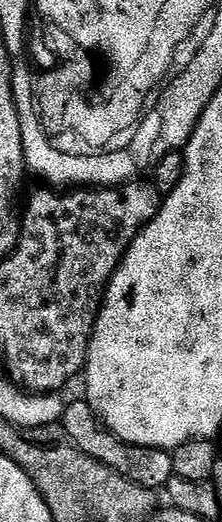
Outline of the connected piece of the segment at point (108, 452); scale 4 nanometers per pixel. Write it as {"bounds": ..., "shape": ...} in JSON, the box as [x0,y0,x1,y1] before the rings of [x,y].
{"bounds":[61,399,175,491],"shape":[[[80,399],[66,406],[61,422],[63,430],[93,459],[105,463],[107,467],[113,467],[121,475],[125,475],[131,481],[138,485],[144,485],[146,489],[156,491],[166,490],[167,484],[175,476],[175,467],[171,453],[165,449],[146,449],[140,445],[130,445],[122,441],[112,429],[108,429],[102,421],[99,420],[99,414],[91,408],[86,400]]]}

